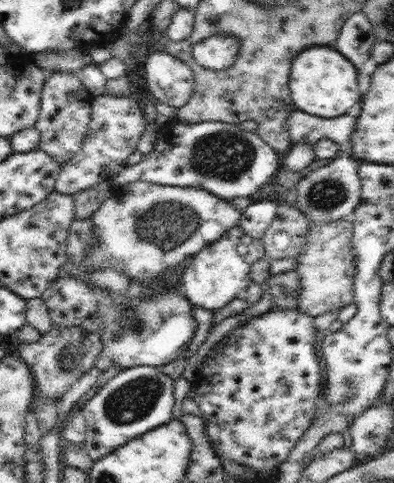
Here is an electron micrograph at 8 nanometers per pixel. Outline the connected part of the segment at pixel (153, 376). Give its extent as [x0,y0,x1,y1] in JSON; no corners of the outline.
[81,366,173,460]

